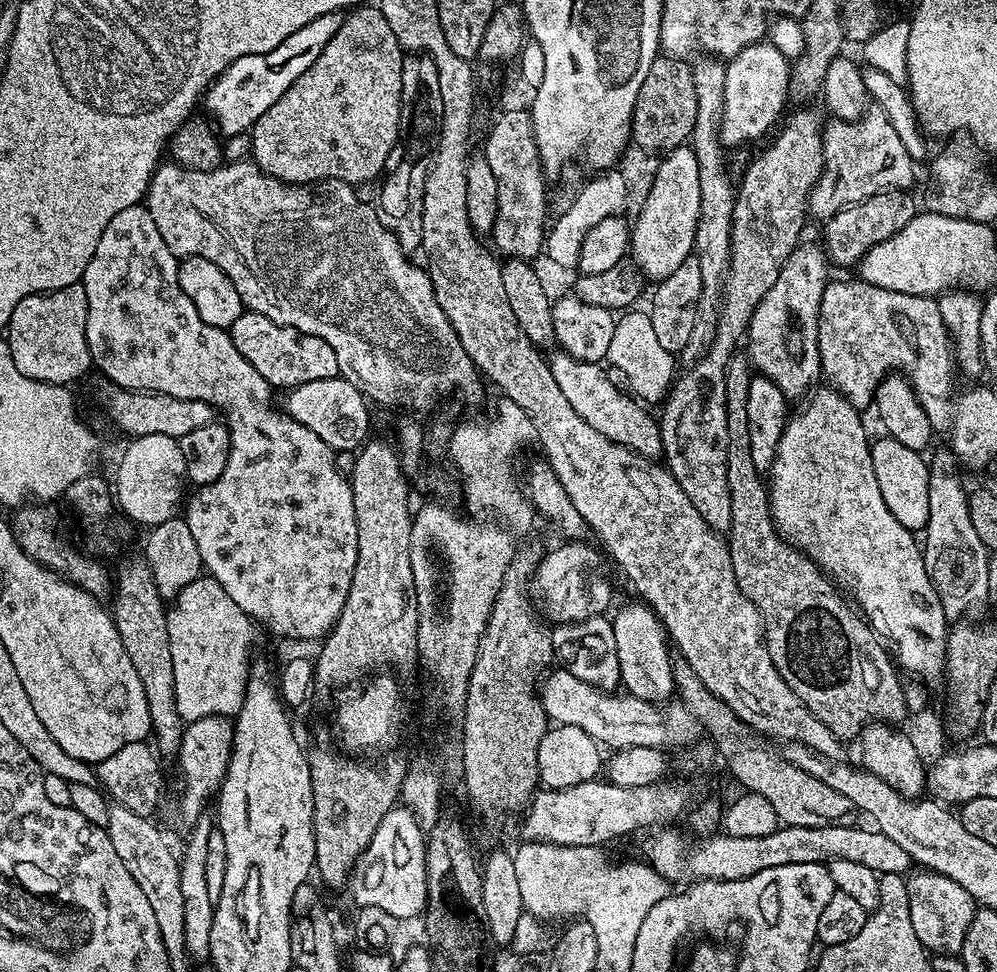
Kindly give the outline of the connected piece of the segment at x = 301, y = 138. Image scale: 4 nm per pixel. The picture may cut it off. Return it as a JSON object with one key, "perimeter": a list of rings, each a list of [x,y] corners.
{"perimeter":[[[353,7],[345,15],[342,26],[338,26],[338,34],[334,34],[334,38],[326,42],[322,54],[318,54],[314,66],[310,66],[310,70],[306,70],[306,74],[302,74],[302,78],[298,78],[298,82],[294,82],[294,86],[290,86],[290,90],[286,90],[286,94],[282,94],[282,98],[278,98],[278,102],[274,102],[274,106],[270,106],[270,110],[266,110],[266,114],[262,114],[262,118],[258,118],[258,122],[251,128],[251,159],[260,167],[264,175],[273,176],[274,179],[281,180],[283,184],[311,186],[319,184],[322,180],[341,180],[353,186],[361,186],[360,184],[370,183],[372,179],[375,181],[383,173],[386,158],[390,158],[390,150],[396,148],[396,141],[400,138],[400,95],[402,94],[402,66],[405,55],[405,49],[400,47],[394,30],[390,30],[390,22],[386,22],[379,7]]]}

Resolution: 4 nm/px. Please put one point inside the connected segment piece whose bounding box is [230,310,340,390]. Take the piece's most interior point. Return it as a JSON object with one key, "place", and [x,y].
{"place":[287,358]}

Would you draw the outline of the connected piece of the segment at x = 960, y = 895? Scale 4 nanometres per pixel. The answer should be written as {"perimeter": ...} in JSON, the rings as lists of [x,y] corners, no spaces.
{"perimeter":[[[931,870],[913,871],[907,877],[904,893],[910,910],[910,926],[920,945],[932,954],[959,954],[966,942],[966,930],[970,930],[970,922],[978,907],[972,896],[966,894],[958,882]]]}

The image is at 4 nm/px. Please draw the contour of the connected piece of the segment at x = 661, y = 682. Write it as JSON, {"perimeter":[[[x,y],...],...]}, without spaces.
{"perimeter":[[[643,602],[635,603],[626,605],[617,616],[611,617],[614,626],[614,646],[618,646],[620,682],[623,691],[631,696],[658,696],[657,699],[664,700],[674,692],[674,664],[673,661],[668,661],[670,640],[656,613]]]}

